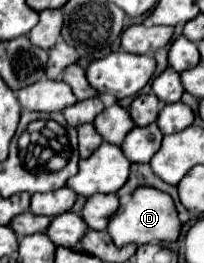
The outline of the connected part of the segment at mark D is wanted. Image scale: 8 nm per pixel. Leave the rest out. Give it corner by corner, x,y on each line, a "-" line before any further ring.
138,187
132,195
132,201
124,207
120,207
108,223
108,233
114,239
118,247
124,245
144,245
144,243
160,243
160,241
176,241
180,235
182,223
178,219
176,205
172,197
164,191
158,191
154,187

